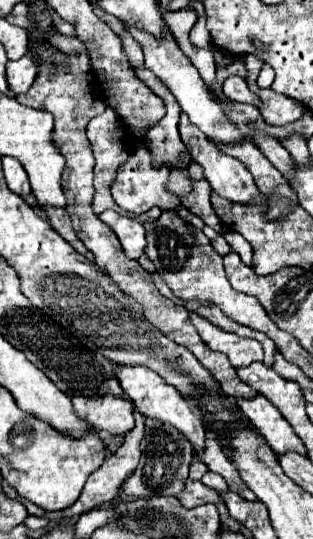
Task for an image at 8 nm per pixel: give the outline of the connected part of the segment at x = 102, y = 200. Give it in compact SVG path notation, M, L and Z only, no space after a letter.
M107 107L105 113L101 113L99 117L91 119L91 123L87 125L87 137L89 137L89 143L91 143L91 147L93 147L93 155L95 155L95 161L97 161L97 165L95 165L95 199L93 199L93 211L99 215L99 213L103 213L103 211L107 211L107 209L113 209L113 211L117 211L117 213L132 218L134 217L134 219L137 219L141 223L157 220L162 213L158 207L153 207L153 209L141 215L135 215L130 212L125 212L113 201L113 197L111 197L111 185L115 183L117 169L119 169L119 165L121 165L123 161L127 161L127 157L129 157L127 131L125 131L121 119L115 115L115 111L111 111L111 107Z

